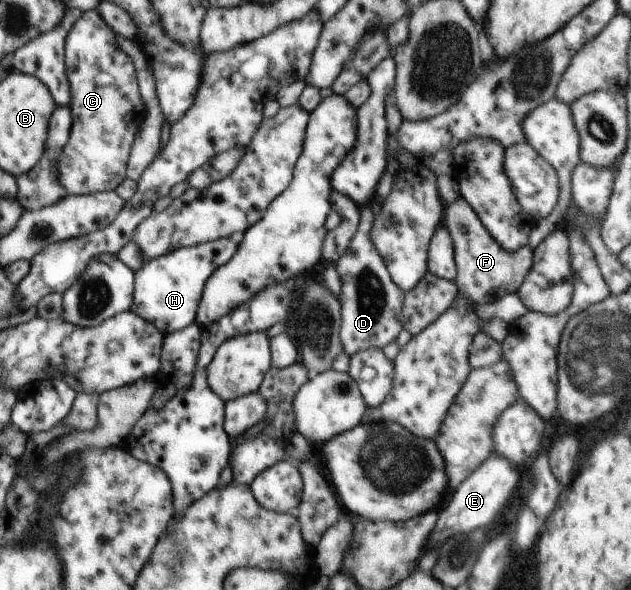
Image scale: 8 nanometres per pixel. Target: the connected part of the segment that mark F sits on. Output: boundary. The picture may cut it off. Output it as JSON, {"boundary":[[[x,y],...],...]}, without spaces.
{"boundary":[[[462,197],[456,202],[446,205],[442,225],[448,228],[454,246],[454,260],[456,262],[457,290],[468,296],[474,304],[490,304],[506,294],[516,293],[533,263],[533,252],[530,244],[522,246],[516,252],[504,250],[484,228],[480,218],[467,200]]]}

